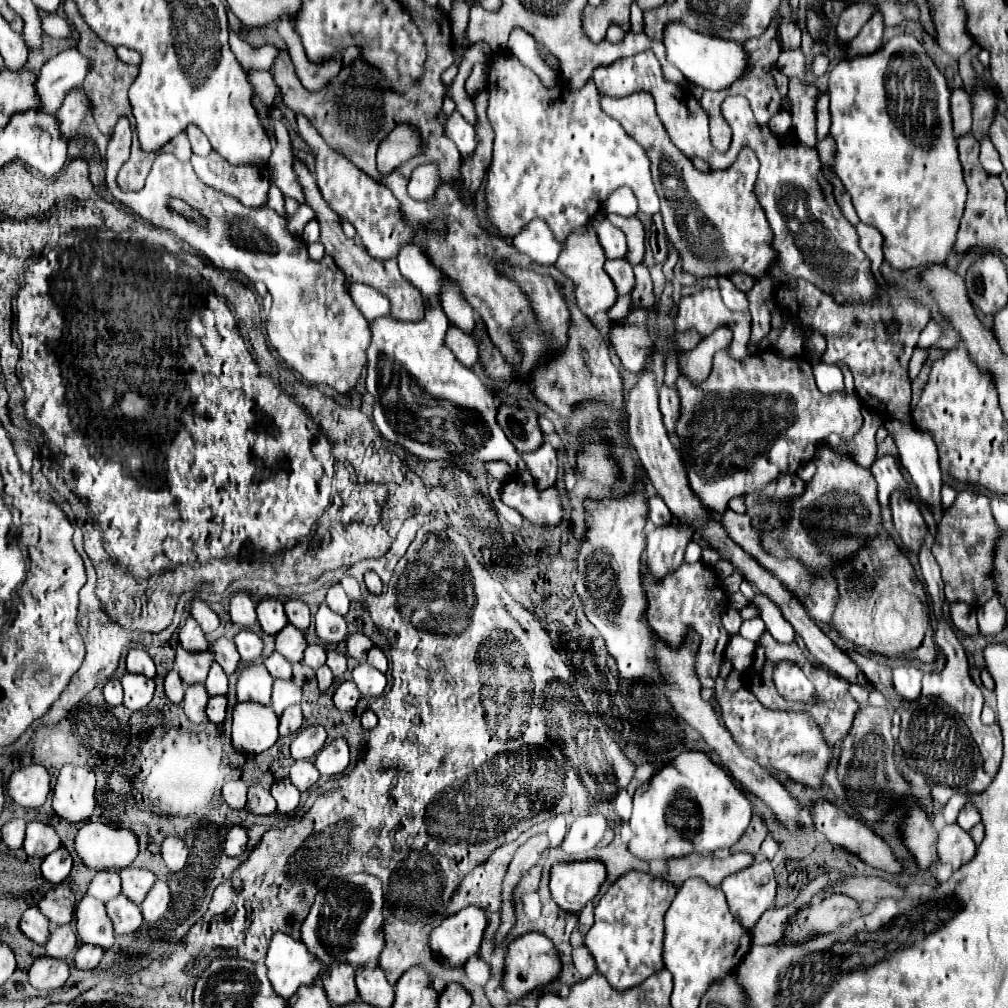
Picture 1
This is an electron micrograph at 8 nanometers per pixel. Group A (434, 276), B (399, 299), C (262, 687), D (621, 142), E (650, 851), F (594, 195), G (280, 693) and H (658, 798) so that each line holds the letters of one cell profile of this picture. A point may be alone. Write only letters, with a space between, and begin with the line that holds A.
A
B
C
D F
E H
G

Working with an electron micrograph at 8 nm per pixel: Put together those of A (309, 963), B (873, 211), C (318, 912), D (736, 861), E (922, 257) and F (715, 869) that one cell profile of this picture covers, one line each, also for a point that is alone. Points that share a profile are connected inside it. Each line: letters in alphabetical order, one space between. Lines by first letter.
A
B E
C
D F

